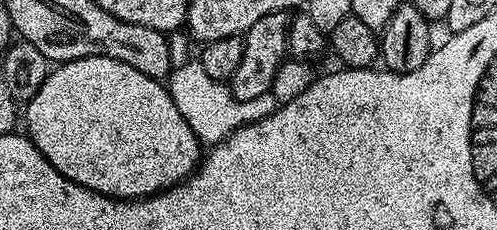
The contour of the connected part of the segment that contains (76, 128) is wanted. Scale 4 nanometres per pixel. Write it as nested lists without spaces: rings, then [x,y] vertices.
[[[90,55],[84,59],[58,64],[48,72],[36,95],[25,103],[25,109],[27,109],[26,134],[35,144],[35,148],[49,161],[49,165],[53,165],[53,169],[57,169],[69,181],[95,191],[99,195],[108,195],[111,199],[146,199],[149,195],[168,191],[176,183],[183,182],[201,162],[199,138],[193,133],[193,129],[189,129],[189,125],[185,125],[185,117],[181,117],[177,105],[173,105],[173,97],[169,97],[166,86],[160,80],[133,69],[133,65],[125,65],[125,61],[110,59],[107,55]]]

